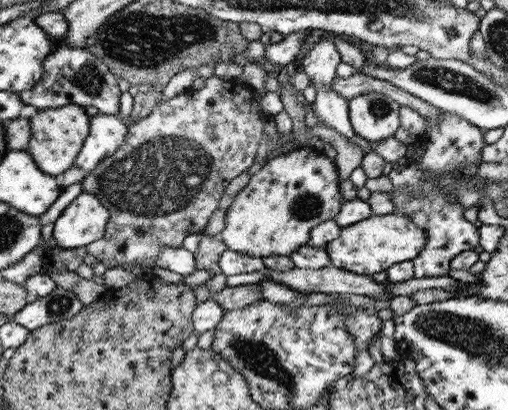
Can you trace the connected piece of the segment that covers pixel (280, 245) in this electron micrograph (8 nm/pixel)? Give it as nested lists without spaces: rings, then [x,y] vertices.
[[[304,147],[288,152],[280,151],[251,177],[249,184],[234,196],[225,217],[225,228],[219,234],[226,247],[243,255],[264,258],[269,255],[293,253],[310,241],[310,231],[323,221],[334,219],[345,203],[341,196],[340,178],[334,161],[320,151]]]

